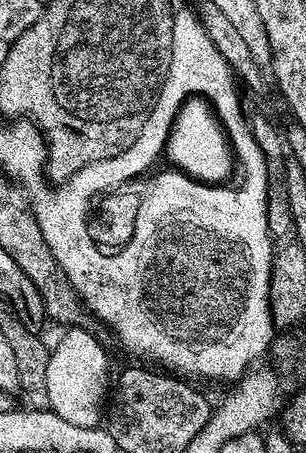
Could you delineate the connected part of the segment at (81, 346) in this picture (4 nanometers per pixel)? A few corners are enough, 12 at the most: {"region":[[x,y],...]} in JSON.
{"region":[[70,327],[48,358],[48,407],[98,427],[111,388],[107,354]]}

